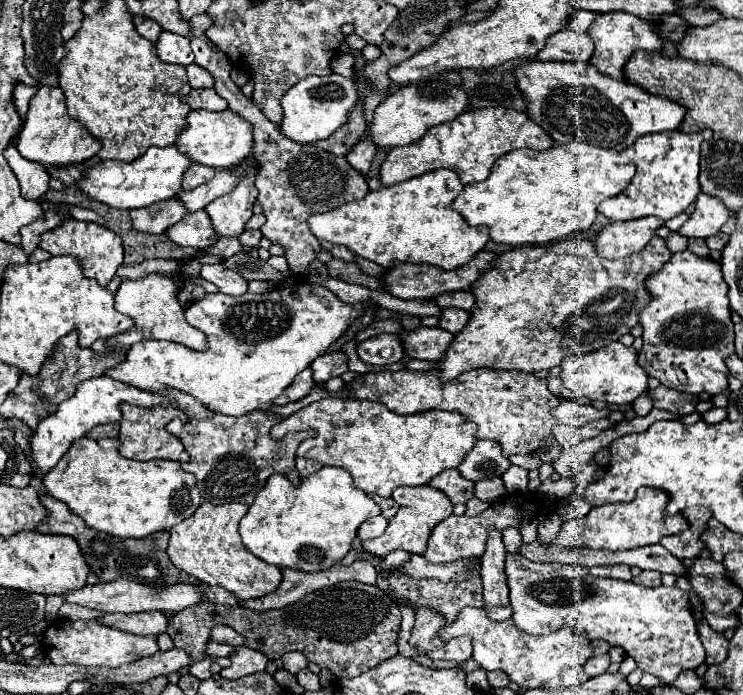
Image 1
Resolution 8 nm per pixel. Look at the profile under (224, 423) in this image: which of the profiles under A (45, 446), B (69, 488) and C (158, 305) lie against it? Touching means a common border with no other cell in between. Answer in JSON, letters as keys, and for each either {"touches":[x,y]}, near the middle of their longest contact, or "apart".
{"A":{"touches":[202,419]},"B":{"touches":[196,480]},"C":"apart"}

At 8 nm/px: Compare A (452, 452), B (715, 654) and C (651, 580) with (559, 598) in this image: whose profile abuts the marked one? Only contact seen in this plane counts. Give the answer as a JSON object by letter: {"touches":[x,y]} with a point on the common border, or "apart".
{"A":"apart","B":{"touches":[701,642]},"C":{"touches":[644,585]}}

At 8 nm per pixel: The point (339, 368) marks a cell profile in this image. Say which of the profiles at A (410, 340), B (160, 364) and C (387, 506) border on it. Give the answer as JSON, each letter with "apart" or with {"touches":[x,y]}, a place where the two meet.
{"A":"apart","B":{"touches":[317,358]},"C":"apart"}

